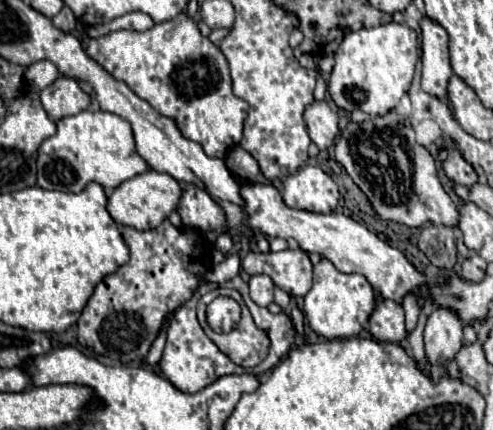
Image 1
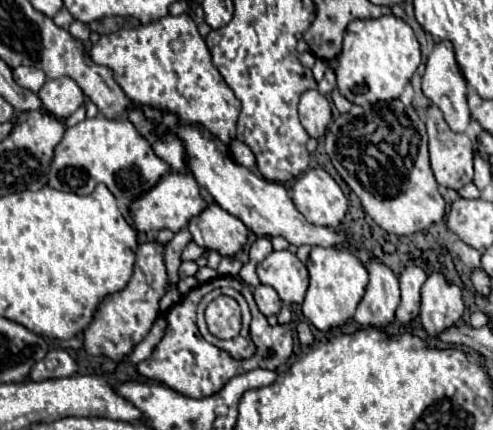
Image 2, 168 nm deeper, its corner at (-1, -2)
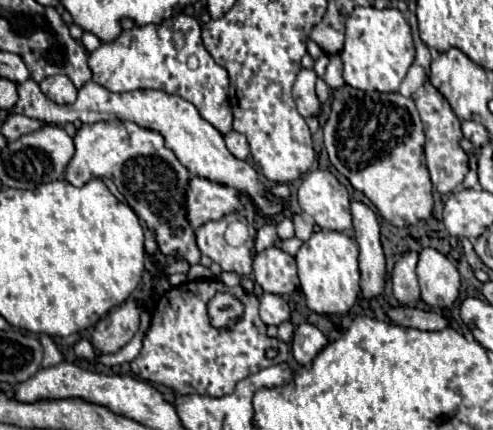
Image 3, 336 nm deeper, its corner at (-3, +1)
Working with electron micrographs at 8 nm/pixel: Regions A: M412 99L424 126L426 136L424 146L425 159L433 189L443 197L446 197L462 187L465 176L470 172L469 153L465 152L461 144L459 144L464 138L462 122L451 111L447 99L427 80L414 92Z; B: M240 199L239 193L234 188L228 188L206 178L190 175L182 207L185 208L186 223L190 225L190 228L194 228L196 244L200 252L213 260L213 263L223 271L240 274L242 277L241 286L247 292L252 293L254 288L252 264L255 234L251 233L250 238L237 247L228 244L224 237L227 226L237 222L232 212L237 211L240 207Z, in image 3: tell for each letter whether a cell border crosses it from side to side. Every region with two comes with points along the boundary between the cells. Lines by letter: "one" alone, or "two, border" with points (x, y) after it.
A: one
B: two, border (231, 213), (227, 213), (218, 219), (205, 221), (194, 229)

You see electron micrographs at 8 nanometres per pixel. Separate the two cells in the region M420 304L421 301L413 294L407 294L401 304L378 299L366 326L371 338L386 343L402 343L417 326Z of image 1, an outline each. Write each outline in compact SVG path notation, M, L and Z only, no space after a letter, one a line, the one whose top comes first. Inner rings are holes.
M407 294L405 298L403 298L403 302L401 303L401 307L404 308L405 313L405 329L408 334L414 331L416 328L416 324L418 323L418 317L420 315L420 306L421 301L417 300L416 296L413 294Z
M378 299L374 311L371 313L369 324L366 327L369 333L371 333L371 338L381 342L400 344L409 337L405 329L404 308L395 301Z

